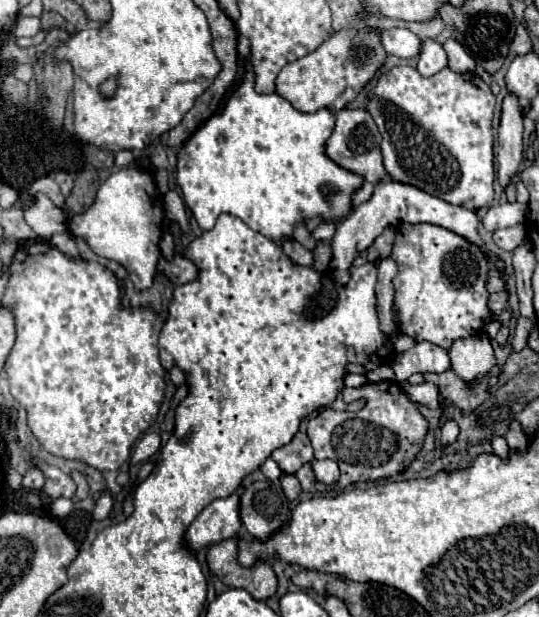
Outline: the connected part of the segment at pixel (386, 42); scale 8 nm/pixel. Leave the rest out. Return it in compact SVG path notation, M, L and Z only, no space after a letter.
M391 28L381 32L383 48L399 58L415 58L421 52L421 38L407 28Z

